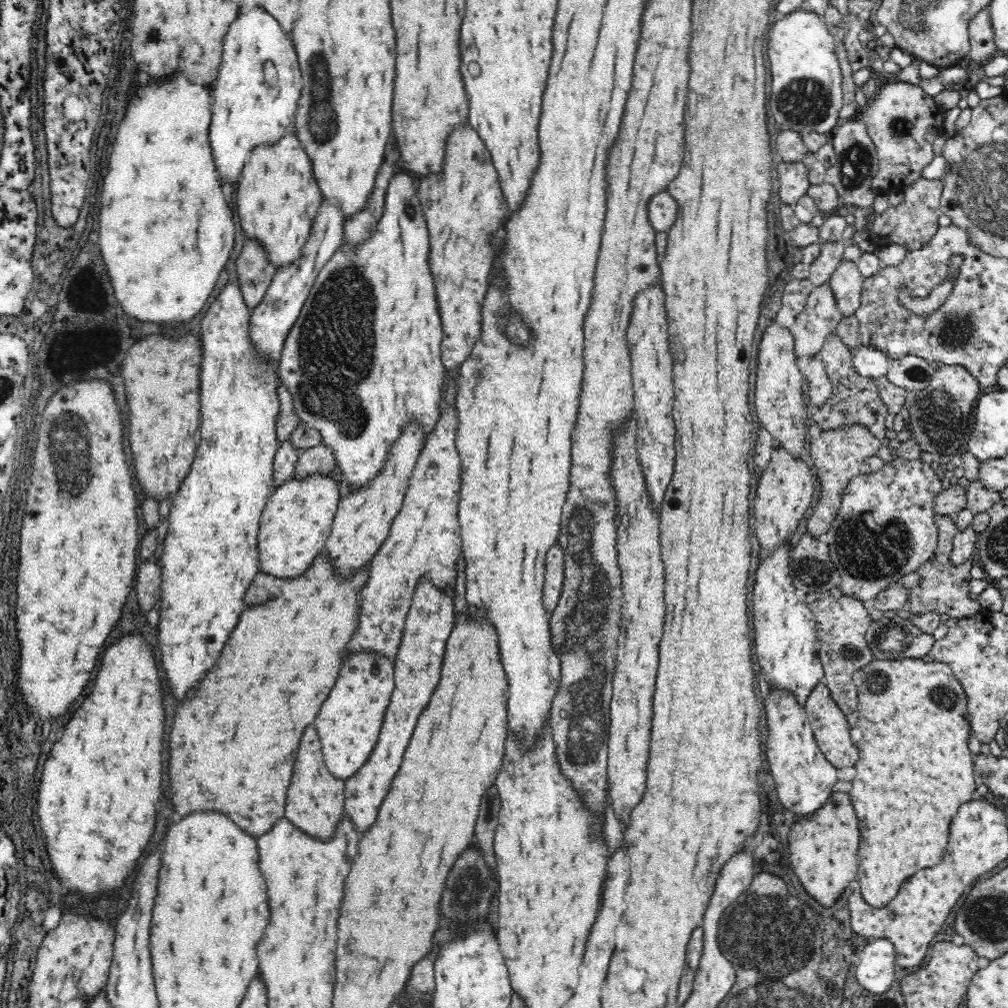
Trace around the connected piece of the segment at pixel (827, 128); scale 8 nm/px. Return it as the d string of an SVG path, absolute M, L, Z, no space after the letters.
M799 8L772 23L768 29L766 56L772 74L768 110L780 124L781 130L831 135L841 123L842 73L834 51L834 35L828 30L823 17Z

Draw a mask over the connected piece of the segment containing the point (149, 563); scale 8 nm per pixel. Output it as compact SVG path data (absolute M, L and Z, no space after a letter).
M153 556L150 560L144 560L138 568L138 573L135 576L136 598L138 598L138 606L142 612L150 612L156 602L160 600L161 595L161 563L153 561Z

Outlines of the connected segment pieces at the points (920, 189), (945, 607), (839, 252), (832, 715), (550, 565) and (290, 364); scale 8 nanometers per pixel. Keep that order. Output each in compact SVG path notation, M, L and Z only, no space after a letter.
M946 162L943 175L940 178L928 180L920 177L916 182L908 185L908 188L902 190L904 193L902 204L889 206L882 214L876 214L874 222L872 222L872 230L864 234L863 237L872 236L874 238L874 236L882 236L884 238L882 242L886 242L887 245L889 244L888 242L900 245L908 250L908 253L928 245L940 228L938 219L942 214L940 202L941 193L944 190L943 178L946 173L951 173L952 169L953 166Z
M942 516L937 519L938 542L934 554L916 572L921 577L916 587L909 589L907 608L912 614L924 614L924 612L936 612L936 614L948 614L950 618L964 619L976 614L981 604L970 599L970 568L977 564L976 556L968 558L964 564L953 566L950 562L950 553L953 549L953 538L957 533L955 518Z
M838 240L838 242L826 242L826 244L820 246L820 257L814 260L809 270L810 282L815 287L829 282L831 274L843 260L844 245L844 242Z
M821 683L812 691L804 707L819 749L826 757L826 760L829 760L836 768L854 766L856 760L858 760L858 748L852 744L850 730L848 730L850 726L848 726L848 722L846 722L846 716L842 714L840 707L836 705L836 702L832 699L831 693L826 685Z
M558 542L545 556L543 605L550 613L558 606L564 586L564 551Z
M397 168L390 184L388 184L382 213L382 217L368 240L364 240L360 244L341 245L332 256L332 259L318 273L316 282L314 282L310 294L306 298L294 326L292 326L288 337L284 340L277 368L279 382L284 384L292 395L296 416L301 422L305 422L306 426L315 428L320 433L320 443L332 449L338 471L341 471L341 474L345 477L344 480L348 482L348 488L351 491L366 486L368 482L375 480L376 476L380 474L382 466L386 464L384 460L388 456L388 450L390 450L392 442L396 442L398 436L402 434L402 430L404 430L402 426L406 422L417 422L419 428L426 435L434 430L437 420L440 418L440 402L442 402L442 393L444 392L442 386L444 386L446 368L441 361L442 319L439 315L438 303L435 297L432 273L428 267L428 254L430 254L428 221L424 217L424 207L418 201L418 190L414 185L414 179L410 178L409 172Z

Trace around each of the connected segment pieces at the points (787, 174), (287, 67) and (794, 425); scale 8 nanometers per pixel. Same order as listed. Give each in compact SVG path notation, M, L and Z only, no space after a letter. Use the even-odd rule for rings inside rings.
M801 161L783 162L775 167L778 172L780 201L790 206L796 205L811 187L806 167Z
M262 10L240 14L230 26L220 74L212 92L212 122L209 141L219 182L238 186L239 177L254 148L276 144L286 132L294 129L294 118L302 90L302 75L294 46L284 36L280 24ZM264 62L272 62L278 80L273 87L264 85Z
M775 321L769 325L764 332L759 344L757 354L757 373L755 384L755 408L759 422L776 440L777 446L783 448L788 454L794 458L800 458L802 452L806 450L804 447L804 436L806 436L808 428L808 418L806 415L806 402L804 402L804 384L805 378L801 372L802 364L794 352L794 339L791 330L780 328Z

